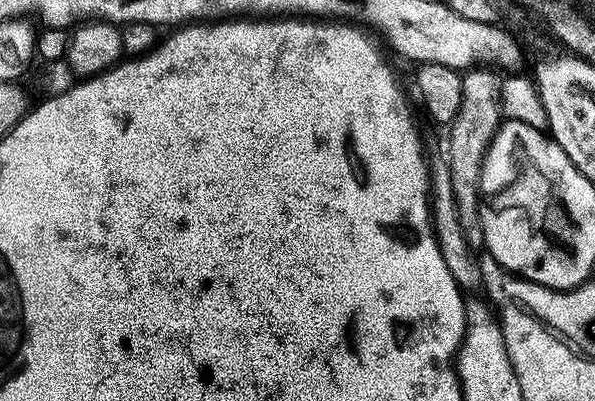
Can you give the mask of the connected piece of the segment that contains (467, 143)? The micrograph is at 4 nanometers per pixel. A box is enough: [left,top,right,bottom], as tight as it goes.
[447,68,503,252]

